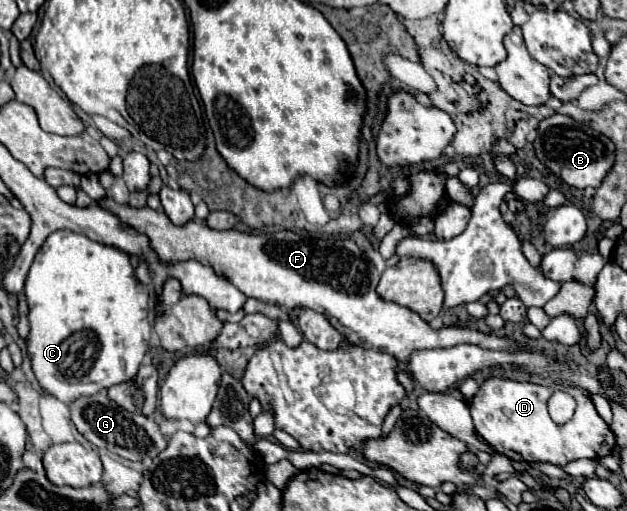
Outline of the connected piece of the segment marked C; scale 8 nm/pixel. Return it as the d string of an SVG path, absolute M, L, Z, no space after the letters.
M57 230L49 234L39 248L25 278L23 294L29 304L27 318L31 324L27 352L33 372L45 392L65 404L71 404L75 398L97 394L101 388L127 382L137 374L145 352L149 350L153 332L149 320L151 296L147 286L135 280L127 252L115 246L99 244L71 230Z

